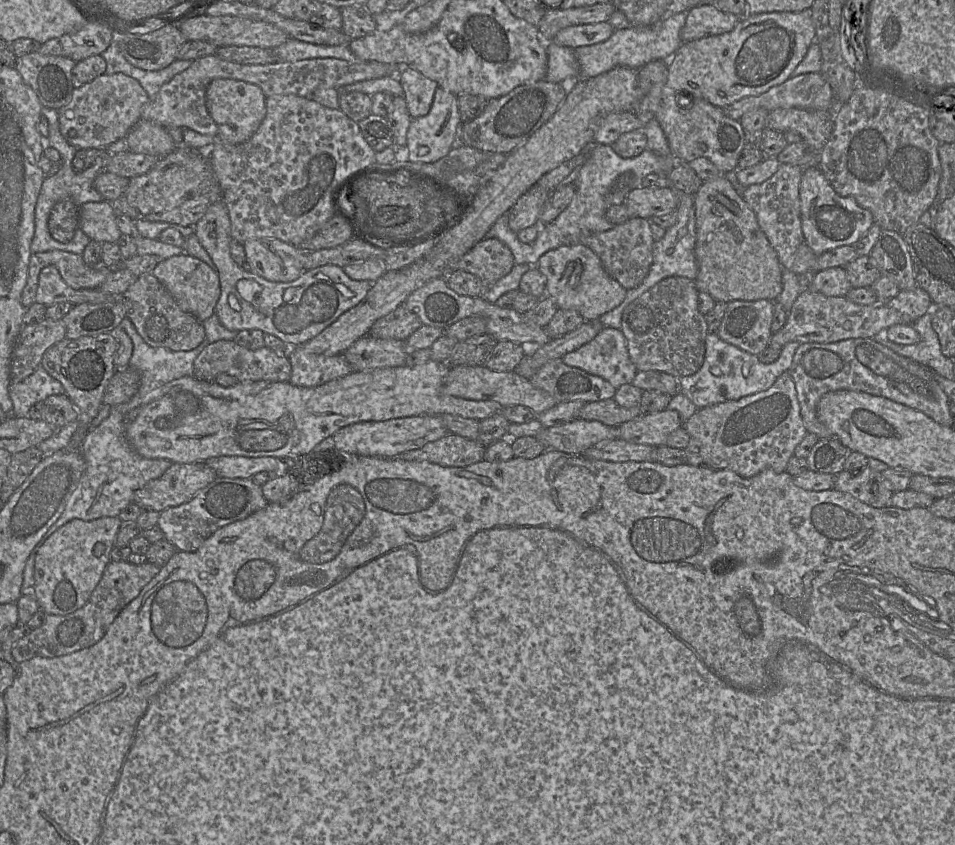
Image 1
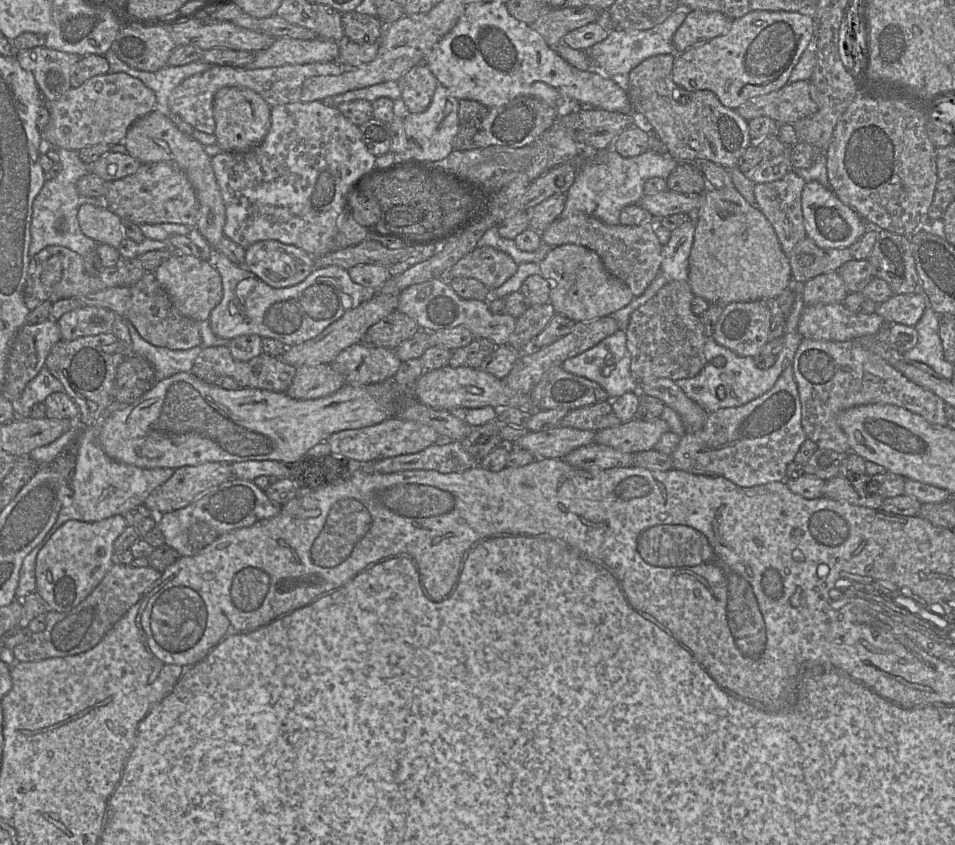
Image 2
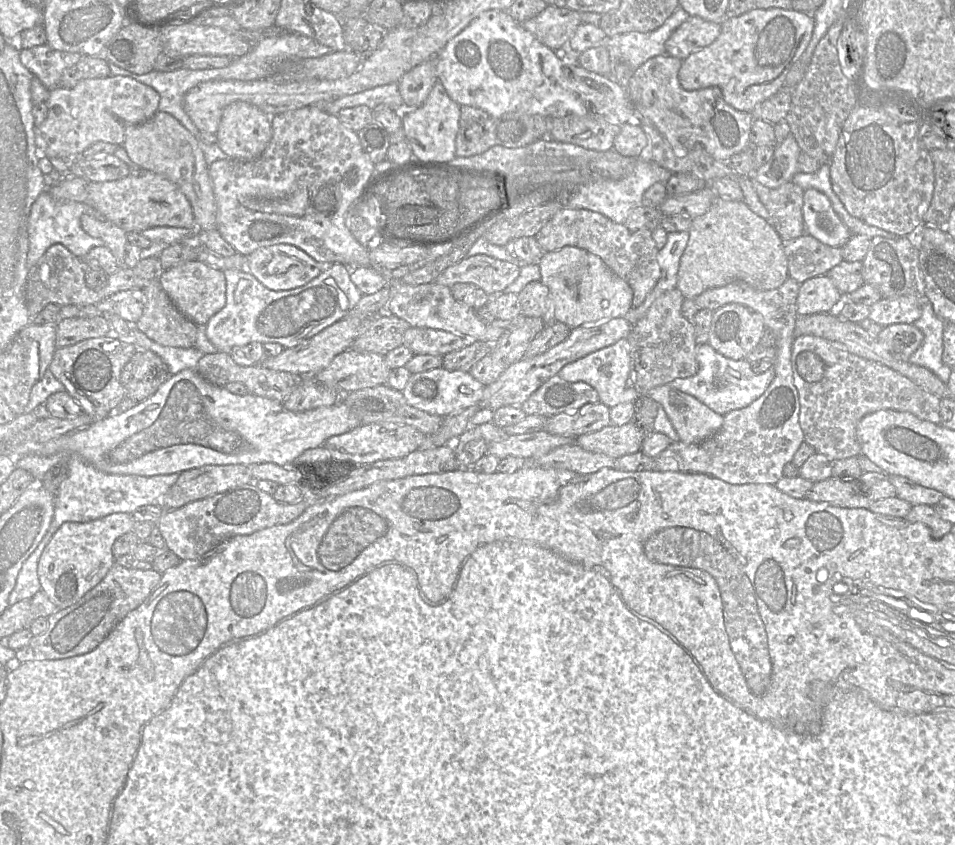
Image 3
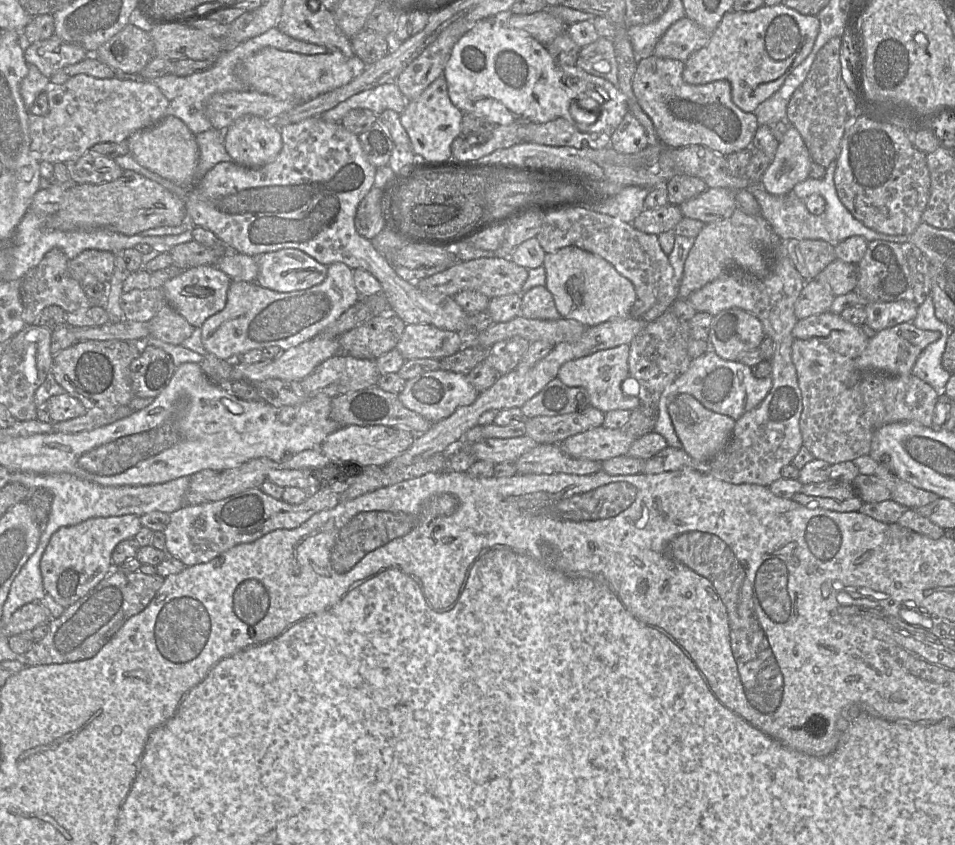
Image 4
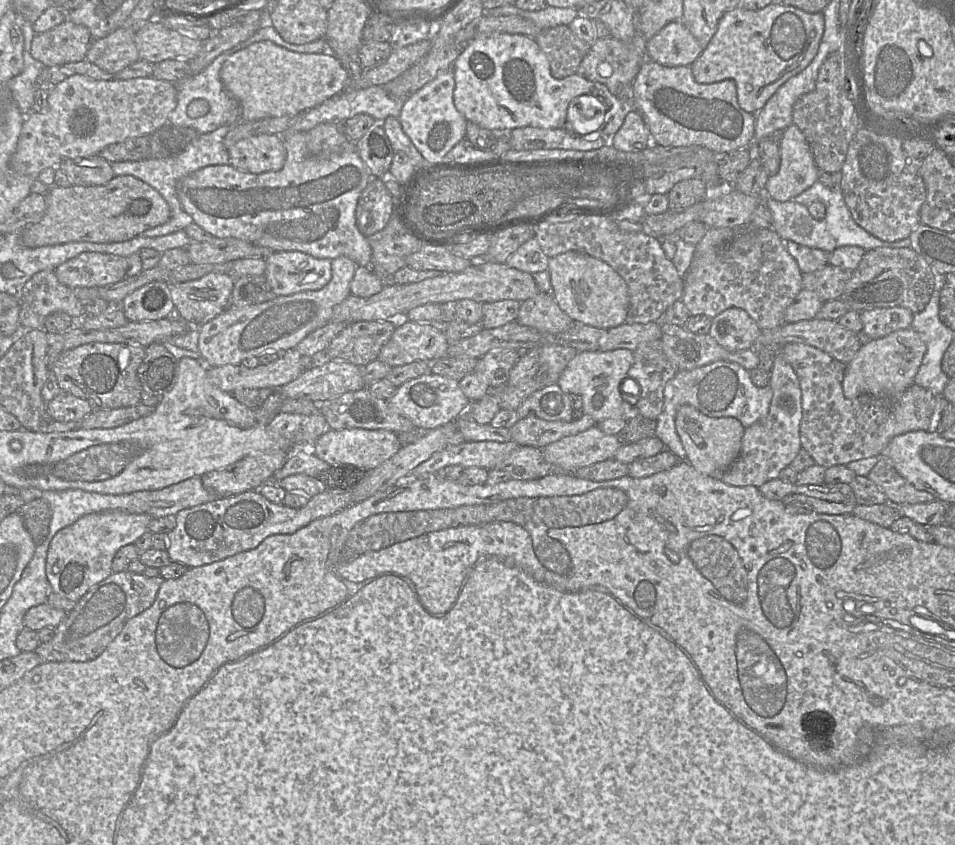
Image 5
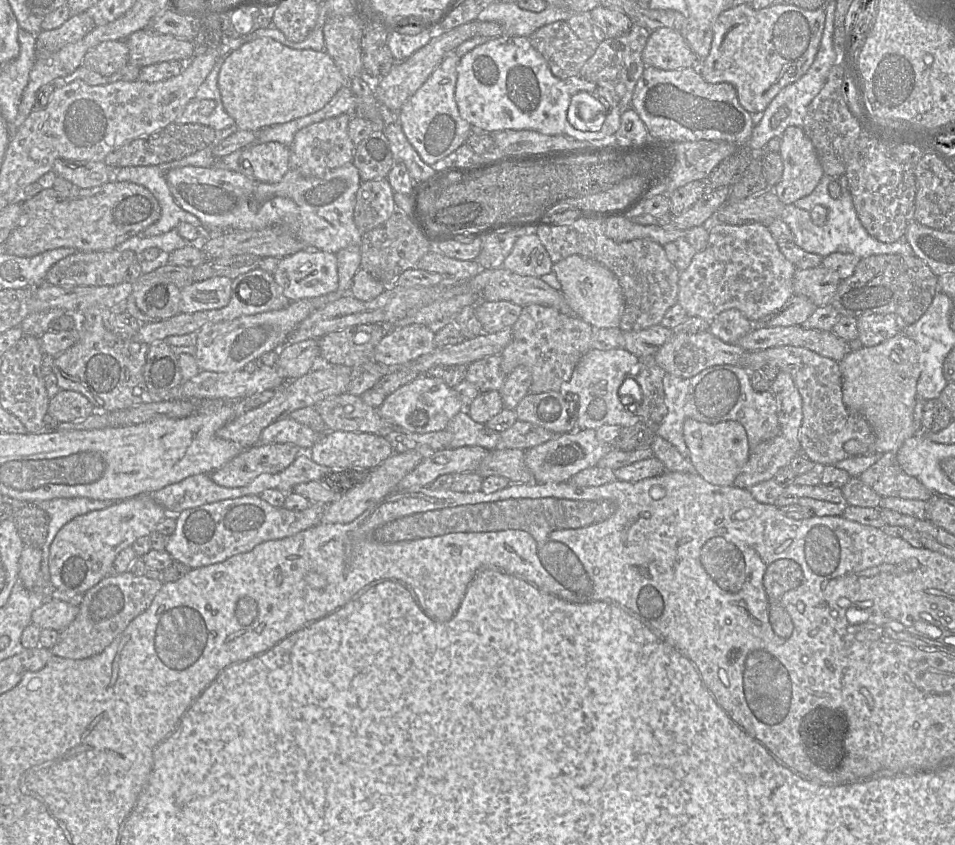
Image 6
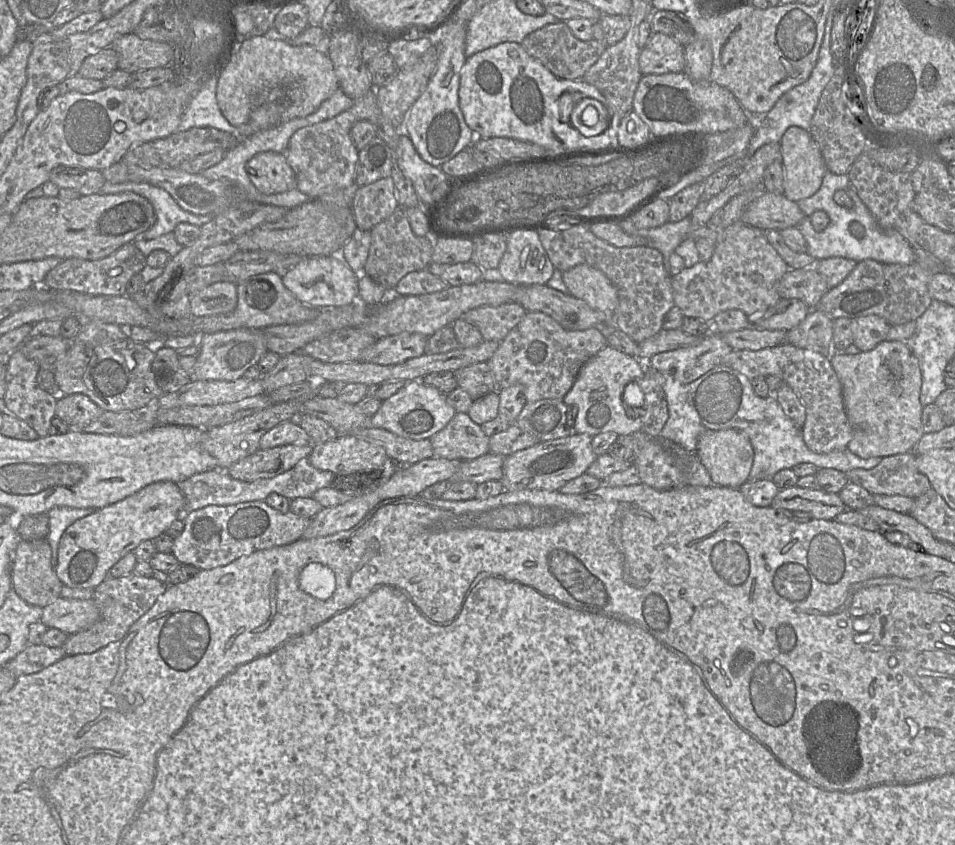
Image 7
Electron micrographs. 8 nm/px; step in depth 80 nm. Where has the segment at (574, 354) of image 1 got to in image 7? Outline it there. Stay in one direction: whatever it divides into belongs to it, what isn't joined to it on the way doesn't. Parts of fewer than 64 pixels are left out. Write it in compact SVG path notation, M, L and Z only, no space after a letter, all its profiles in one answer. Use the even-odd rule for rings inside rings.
M610 346L601 349L583 364L575 382L562 401L566 406L578 408L574 421L576 434L589 434L595 436L603 432L615 432L618 435L627 435L642 430L640 416L632 414L638 410L632 405L633 392L623 400L626 386L644 376L644 362L638 357L633 357L618 351Z

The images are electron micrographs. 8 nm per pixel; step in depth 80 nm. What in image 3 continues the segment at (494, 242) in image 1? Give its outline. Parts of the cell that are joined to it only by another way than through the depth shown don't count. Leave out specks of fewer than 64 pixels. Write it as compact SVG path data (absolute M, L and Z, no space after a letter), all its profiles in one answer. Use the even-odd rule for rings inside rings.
M485 254L468 256L445 269L434 282L451 287L456 283L470 283L489 296L502 294L519 276L520 266Z

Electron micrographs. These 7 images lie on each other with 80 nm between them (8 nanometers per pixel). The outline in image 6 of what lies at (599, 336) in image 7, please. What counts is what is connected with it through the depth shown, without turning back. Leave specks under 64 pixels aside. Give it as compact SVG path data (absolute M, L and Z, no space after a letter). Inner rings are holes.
M539 304L524 306L512 326L512 339L500 354L501 369L509 375L520 365L528 367L532 374L530 393L559 391L561 385L571 379L580 359L591 349L592 332L592 325L577 316L568 316Z

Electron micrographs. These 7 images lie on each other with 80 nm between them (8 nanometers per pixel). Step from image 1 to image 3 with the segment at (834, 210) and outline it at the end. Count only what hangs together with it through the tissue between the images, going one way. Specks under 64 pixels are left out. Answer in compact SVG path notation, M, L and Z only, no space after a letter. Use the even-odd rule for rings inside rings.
M809 188L803 196L805 233L823 244L841 248L852 237L829 198L822 192Z

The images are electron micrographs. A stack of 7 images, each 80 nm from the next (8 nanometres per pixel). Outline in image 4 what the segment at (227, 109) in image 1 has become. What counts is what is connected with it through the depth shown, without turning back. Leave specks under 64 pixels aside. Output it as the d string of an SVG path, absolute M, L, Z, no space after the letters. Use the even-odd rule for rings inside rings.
M245 115L224 131L224 146L232 161L250 168L272 162L282 149L280 129L269 120Z

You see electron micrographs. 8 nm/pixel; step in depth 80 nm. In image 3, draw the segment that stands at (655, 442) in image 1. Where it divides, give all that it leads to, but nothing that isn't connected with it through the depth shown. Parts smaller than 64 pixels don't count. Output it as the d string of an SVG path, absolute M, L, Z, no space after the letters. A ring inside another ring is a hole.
M632 422L621 426L609 425L596 432L576 437L574 443L587 451L605 454L616 459L640 451L649 431Z

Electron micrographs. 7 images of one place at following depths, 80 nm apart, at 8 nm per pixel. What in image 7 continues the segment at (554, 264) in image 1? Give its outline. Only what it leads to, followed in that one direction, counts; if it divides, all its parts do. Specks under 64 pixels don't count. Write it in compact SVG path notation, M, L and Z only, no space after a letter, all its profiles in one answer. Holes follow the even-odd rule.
M580 264L564 271L562 278L569 294L606 315L613 315L618 303L618 295L615 287L602 271Z

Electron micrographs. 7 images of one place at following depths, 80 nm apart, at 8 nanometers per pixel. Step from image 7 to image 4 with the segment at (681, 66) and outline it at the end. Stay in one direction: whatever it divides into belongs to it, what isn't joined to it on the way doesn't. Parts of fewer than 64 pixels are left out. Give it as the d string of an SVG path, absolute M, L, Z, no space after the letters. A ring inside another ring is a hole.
M688 17L673 23L656 43L653 55L685 62L695 51L706 46L711 34Z

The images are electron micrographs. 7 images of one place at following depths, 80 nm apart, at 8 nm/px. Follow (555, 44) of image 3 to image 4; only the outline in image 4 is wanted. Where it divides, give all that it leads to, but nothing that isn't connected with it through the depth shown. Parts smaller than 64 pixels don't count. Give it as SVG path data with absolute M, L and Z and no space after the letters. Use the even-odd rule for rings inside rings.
M547 7L533 14L512 14L507 25L529 33L544 46L567 30L567 25L561 19L552 15Z

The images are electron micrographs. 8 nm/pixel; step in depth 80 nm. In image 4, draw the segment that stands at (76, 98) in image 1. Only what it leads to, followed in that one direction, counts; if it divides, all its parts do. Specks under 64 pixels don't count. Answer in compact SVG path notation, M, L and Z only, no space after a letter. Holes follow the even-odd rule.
M78 74L63 84L50 82L47 89L48 113L44 116L29 115L30 149L33 158L54 163L66 163L78 158L98 143L119 143L140 130L152 127L165 116L169 105L168 99L160 88L150 81L130 79L99 79L87 74Z

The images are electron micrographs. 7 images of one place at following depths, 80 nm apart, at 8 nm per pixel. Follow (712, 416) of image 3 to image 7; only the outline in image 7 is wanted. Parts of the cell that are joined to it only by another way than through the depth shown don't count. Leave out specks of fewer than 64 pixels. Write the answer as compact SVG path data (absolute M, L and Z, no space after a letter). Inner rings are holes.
M734 428L707 431L699 437L695 453L716 486L739 488L747 482L754 452L744 431Z

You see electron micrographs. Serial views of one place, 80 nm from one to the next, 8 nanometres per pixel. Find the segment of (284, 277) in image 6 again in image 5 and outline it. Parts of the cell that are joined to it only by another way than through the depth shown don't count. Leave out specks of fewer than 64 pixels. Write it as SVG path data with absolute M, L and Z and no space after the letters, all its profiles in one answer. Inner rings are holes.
M300 251L272 252L265 261L264 276L276 296L320 290L329 283L332 277L330 259L314 258Z

